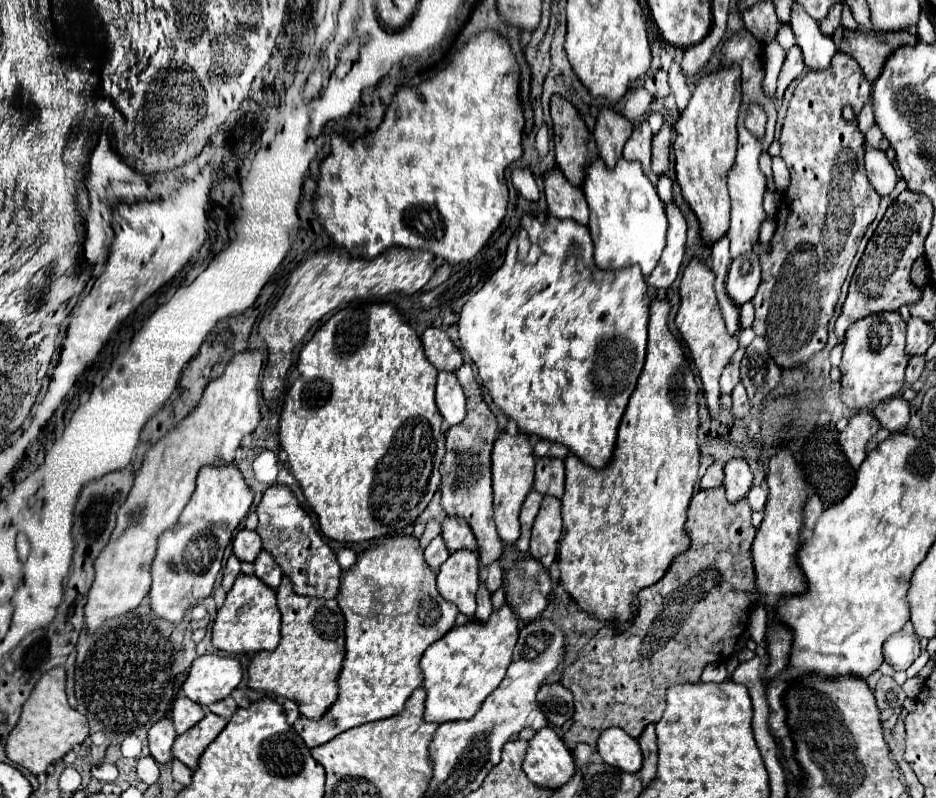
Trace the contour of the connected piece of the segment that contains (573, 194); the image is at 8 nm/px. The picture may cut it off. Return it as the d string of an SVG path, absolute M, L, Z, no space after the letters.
M556 168L544 180L548 210L556 218L572 218L578 224L588 224L588 204L584 192L572 186Z

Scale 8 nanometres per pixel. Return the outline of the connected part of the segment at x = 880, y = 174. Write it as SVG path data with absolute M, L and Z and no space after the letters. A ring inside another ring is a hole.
M878 148L866 150L866 176L880 196L890 194L898 182L892 162Z

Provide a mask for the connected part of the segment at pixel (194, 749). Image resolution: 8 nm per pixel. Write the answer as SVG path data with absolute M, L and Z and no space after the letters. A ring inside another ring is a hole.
M208 712L196 726L192 726L188 732L176 738L172 746L174 758L184 762L190 770L196 770L202 752L214 742L214 738L224 730L226 724L228 724L226 718Z

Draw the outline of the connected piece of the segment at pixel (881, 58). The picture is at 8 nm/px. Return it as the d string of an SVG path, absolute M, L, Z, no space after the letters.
M844 32L840 52L852 56L860 68L864 70L864 76L874 82L880 72L882 64L886 64L890 52L902 48L902 46L914 46L918 44L918 38L908 32L886 32L886 36L874 36L874 32Z

